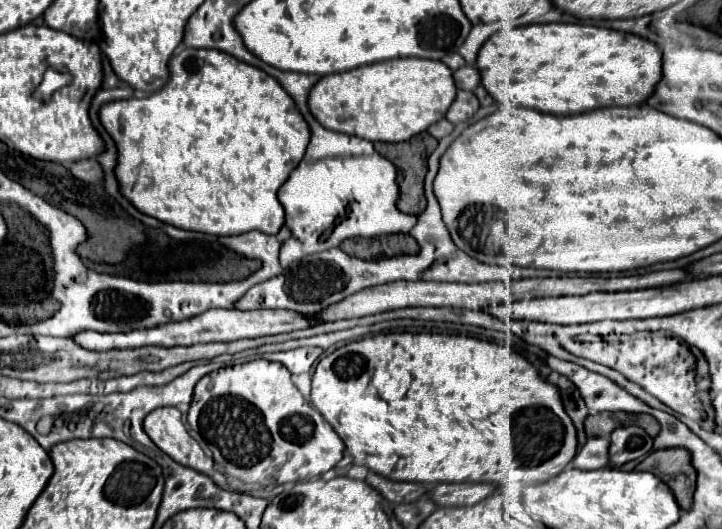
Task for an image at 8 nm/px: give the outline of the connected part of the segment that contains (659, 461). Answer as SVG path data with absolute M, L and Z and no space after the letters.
M671 447L671 449L653 451L635 469L655 473L661 481L669 485L683 511L691 507L695 485L697 485L697 473L691 465L691 457L687 449Z

